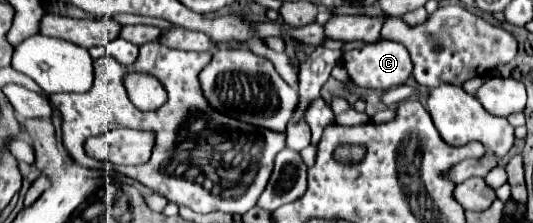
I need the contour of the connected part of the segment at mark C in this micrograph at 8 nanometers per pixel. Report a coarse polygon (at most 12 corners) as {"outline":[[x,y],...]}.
{"outline":[[391,40],[347,50],[355,86],[389,90],[413,72],[407,48]]}

